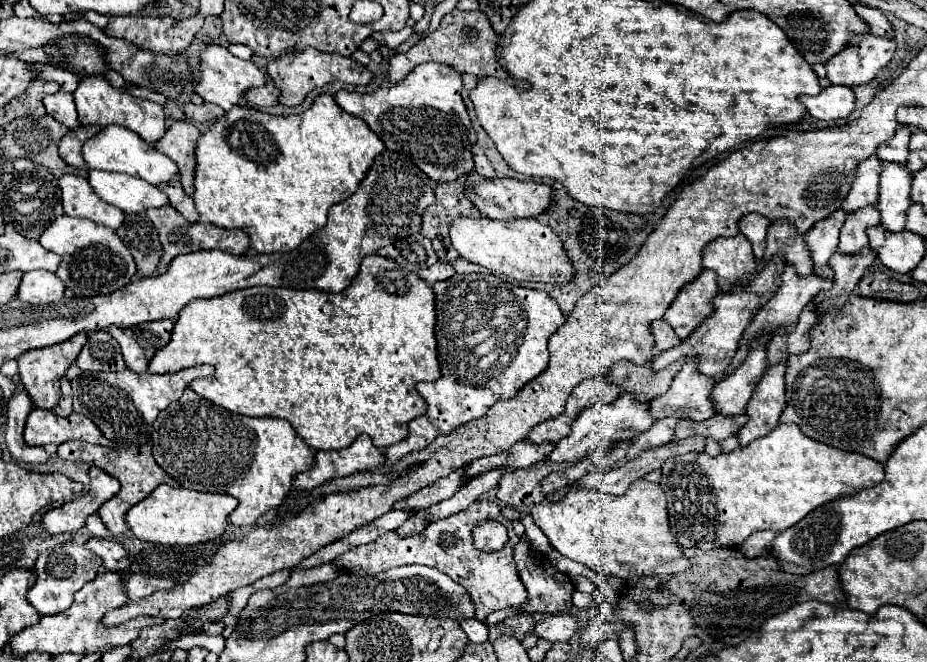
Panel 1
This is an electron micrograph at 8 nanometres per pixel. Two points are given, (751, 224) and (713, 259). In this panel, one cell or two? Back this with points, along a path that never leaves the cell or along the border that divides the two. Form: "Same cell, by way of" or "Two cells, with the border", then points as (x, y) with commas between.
Two cells, with the border (739, 233), (742, 233), (742, 235), (745, 235), (748, 238), (748, 241), (750, 241), (753, 247), (753, 254), (755, 260), (758, 261)

